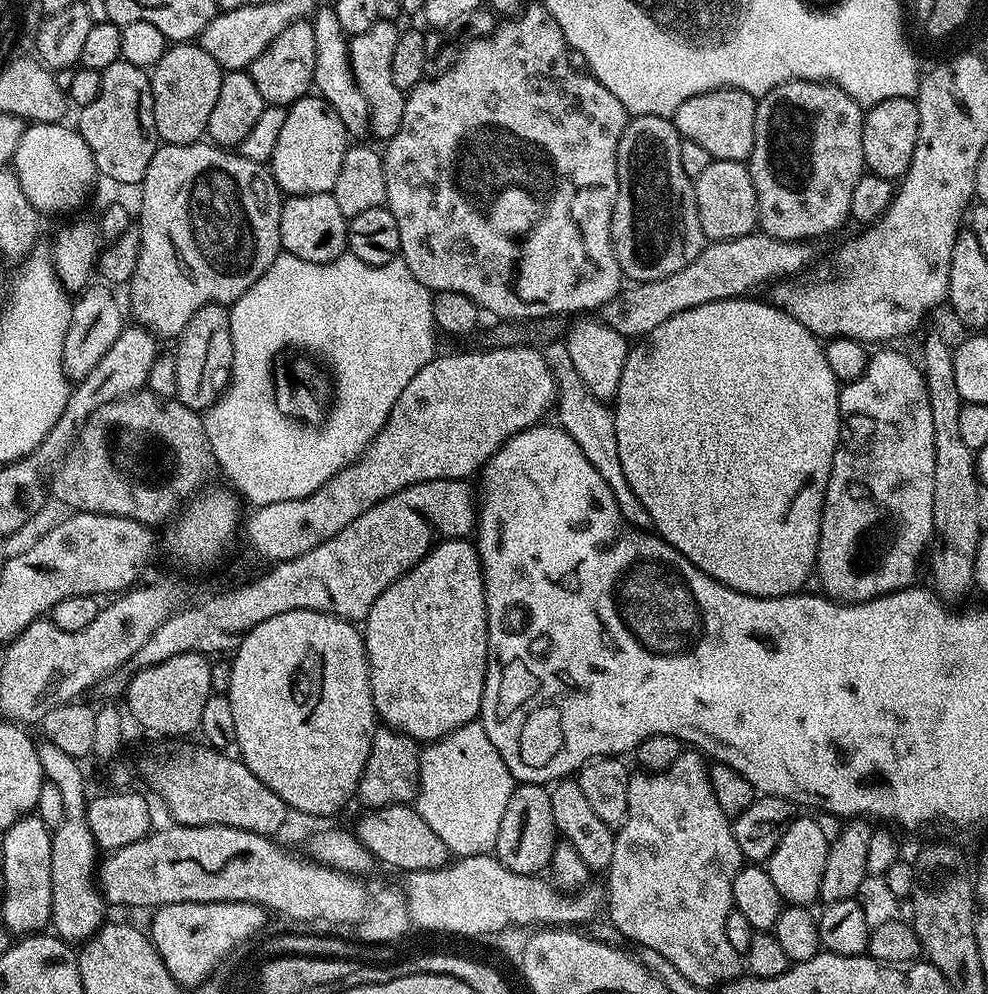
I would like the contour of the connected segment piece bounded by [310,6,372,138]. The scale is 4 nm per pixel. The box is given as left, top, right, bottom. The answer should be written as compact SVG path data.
M322 6L310 20L314 30L314 88L330 106L334 106L334 114L342 118L342 126L346 126L349 137L364 138L371 133L370 110L366 106L366 98L362 90L358 90L358 82L352 73L348 61L349 37L338 22L335 7Z

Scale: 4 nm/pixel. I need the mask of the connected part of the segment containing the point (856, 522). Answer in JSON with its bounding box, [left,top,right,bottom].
[814,346,934,604]

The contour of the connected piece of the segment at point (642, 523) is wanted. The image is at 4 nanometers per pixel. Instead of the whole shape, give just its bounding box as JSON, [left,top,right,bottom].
[543,339,652,530]

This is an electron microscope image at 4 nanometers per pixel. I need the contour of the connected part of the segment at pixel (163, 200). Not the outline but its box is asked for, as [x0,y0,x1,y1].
[126,142,282,338]

